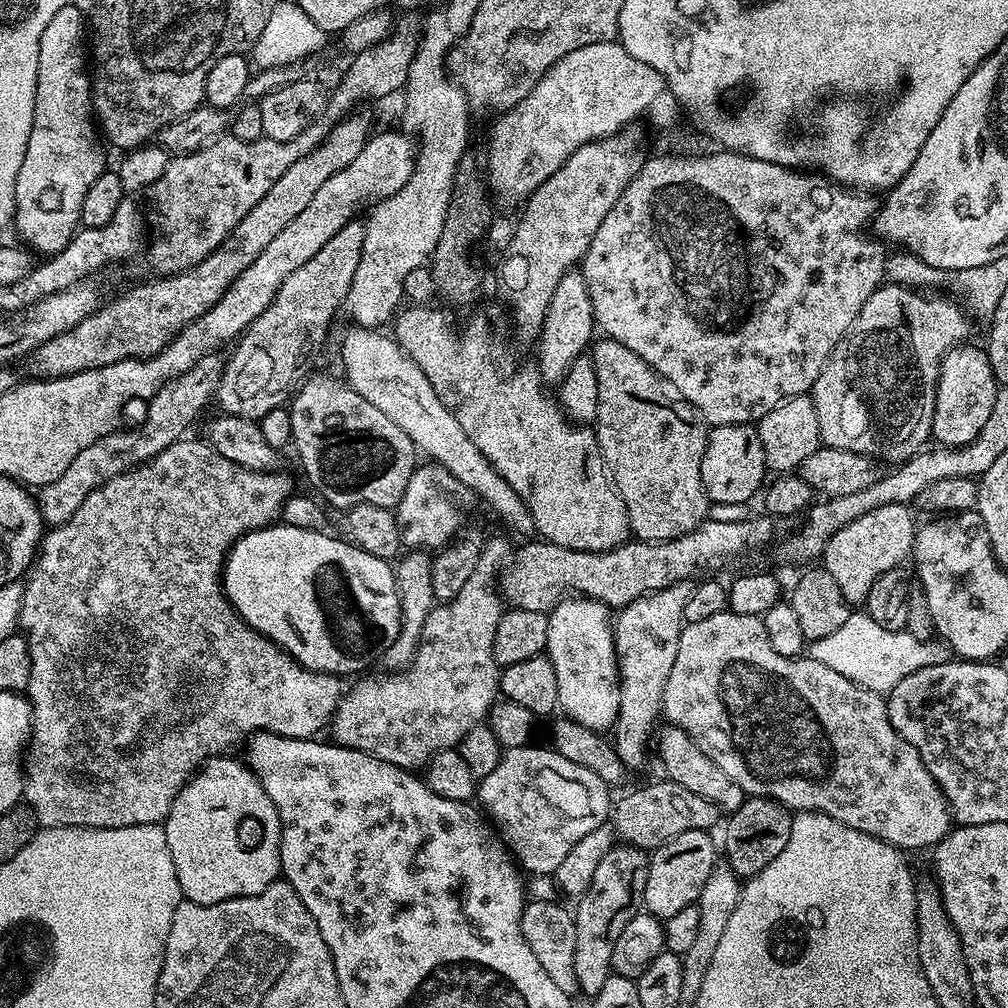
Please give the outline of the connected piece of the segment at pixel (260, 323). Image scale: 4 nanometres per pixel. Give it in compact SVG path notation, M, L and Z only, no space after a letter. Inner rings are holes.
M360 218L348 221L334 234L334 238L330 238L330 242L326 242L326 246L322 246L322 250L318 250L318 254L314 254L314 258L310 258L310 262L302 262L302 266L298 266L290 278L281 282L270 306L266 306L266 310L258 314L256 321L244 331L243 336L235 341L231 349L232 357L223 361L220 380L216 384L214 400L216 404L220 403L221 413L259 422L263 416L270 414L270 410L285 407L286 401L309 371L308 363L312 360L320 328L331 322L336 311L341 311L350 290L350 282L354 282L354 270L358 270L358 258L362 256L362 238L366 238L364 223Z

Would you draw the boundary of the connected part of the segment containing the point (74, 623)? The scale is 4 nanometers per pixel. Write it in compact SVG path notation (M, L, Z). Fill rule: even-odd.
M181 438L172 443L170 447L162 451L161 454L155 456L153 460L149 460L145 464L140 464L137 468L116 475L114 478L107 480L102 487L96 488L87 496L86 501L82 502L78 510L64 524L55 525L49 532L45 533L41 539L41 546L38 550L37 558L33 563L31 572L25 581L23 602L20 607L20 622L22 634L28 644L30 658L29 680L26 689L28 704L32 708L32 734L26 745L26 771L24 773L24 795L27 807L32 809L32 813L36 815L36 823L40 828L121 828L122 826L138 826L139 824L160 824L168 817L170 806L174 802L174 798L179 794L184 785L192 779L194 773L205 762L223 756L235 744L243 745L248 737L255 732L272 732L286 738L298 738L299 740L311 740L319 735L319 730L329 725L333 713L336 712L337 706L340 704L340 697L344 693L343 679L339 676L328 675L325 672L314 672L308 668L302 667L300 663L292 659L287 652L281 650L279 646L261 635L260 632L254 631L248 624L244 623L240 616L232 608L228 597L223 592L222 573L223 564L229 549L233 544L247 532L251 532L256 528L265 527L272 521L277 519L283 503L288 499L292 489L292 482L286 476L280 476L281 473L250 471L244 467L238 466L237 463L230 462L228 458L223 458L211 446L211 443L200 440L188 440L189 438Z

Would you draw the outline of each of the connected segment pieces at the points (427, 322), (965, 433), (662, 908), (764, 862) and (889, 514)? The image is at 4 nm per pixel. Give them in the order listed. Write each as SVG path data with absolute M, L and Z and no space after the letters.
M408 306L408 309L406 308L397 311L394 317L394 325L396 324L394 339L396 343L426 374L426 378L430 378L430 386L434 386L434 394L438 394L438 398L442 398L442 402L451 410L454 418L458 418L458 426L462 426L462 431L470 437L470 442L474 442L474 446L478 446L478 450L482 450L486 462L490 462L494 466L494 470L498 470L498 474L502 474L502 478L506 478L506 482L510 482L510 486L514 486L516 493L524 499L524 504L530 510L533 529L549 544L557 544L563 548L582 550L583 552L608 552L610 549L618 547L619 544L625 543L630 536L626 506L616 492L609 477L608 469L604 467L604 459L596 441L595 431L591 427L581 426L566 419L564 410L560 407L559 399L555 395L548 396L549 389L540 379L539 367L532 365L531 368L530 365L524 364L521 368L515 368L512 364L504 364L504 352L496 345L496 336L492 333L492 328L484 316L474 317L461 332L456 332L451 318L444 312L435 312L432 306Z
M965 342L963 344L958 344L956 347L951 348L950 351L944 356L944 361L940 363L940 381L936 387L936 401L934 402L934 422L932 423L932 434L931 439L935 441L937 445L946 447L946 448L961 448L963 444L969 444L978 438L978 434L982 430L982 426L986 426L986 422L990 418L990 410L994 407L994 398L998 391L998 385L996 382L996 376L992 372L992 367L988 361L988 353L983 347L975 348L972 345L972 342Z
M702 829L686 830L685 833L666 841L651 853L646 874L643 911L649 912L650 915L658 917L663 922L674 918L678 910L686 910L686 906L696 903L696 899L702 894L702 886L706 886L706 878L710 878L712 871L718 867L718 844L717 841L715 844L710 837L712 836Z
M748 796L727 817L728 825L724 828L724 844L722 840L722 856L726 859L727 867L731 868L741 878L757 876L782 850L786 850L786 842L790 842L790 830L792 829L791 808L782 806L778 801L765 796Z
M887 504L878 506L860 518L854 518L854 522L846 522L826 542L822 553L822 566L830 572L831 577L838 582L842 597L849 606L867 605L870 586L876 579L891 568L899 568L911 557L912 543L916 540L917 521L912 521L913 509L906 504Z

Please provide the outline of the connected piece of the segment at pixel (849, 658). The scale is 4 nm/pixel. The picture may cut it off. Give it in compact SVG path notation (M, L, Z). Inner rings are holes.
M856 610L834 634L811 641L810 655L813 660L822 662L822 666L830 666L830 670L842 674L842 678L850 678L850 682L871 692L887 694L906 675L931 664L948 662L950 649L936 638L918 641L905 630L886 630L886 626L878 626L878 622L874 622L867 611Z

